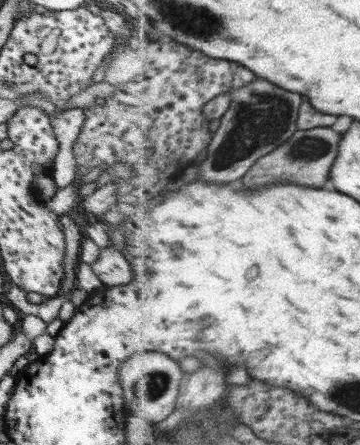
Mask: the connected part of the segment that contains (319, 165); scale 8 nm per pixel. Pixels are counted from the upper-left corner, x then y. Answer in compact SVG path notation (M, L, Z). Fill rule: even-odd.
M313 128L312 130L299 130L296 136L290 140L290 144L283 144L262 158L254 167L250 168L248 176L244 178L246 184L256 184L264 186L270 182L290 182L296 184L310 184L314 188L322 188L328 178L332 176L332 168L336 158L340 156L340 144L342 144L342 134L332 130L332 128ZM266 180L266 182L260 182Z

